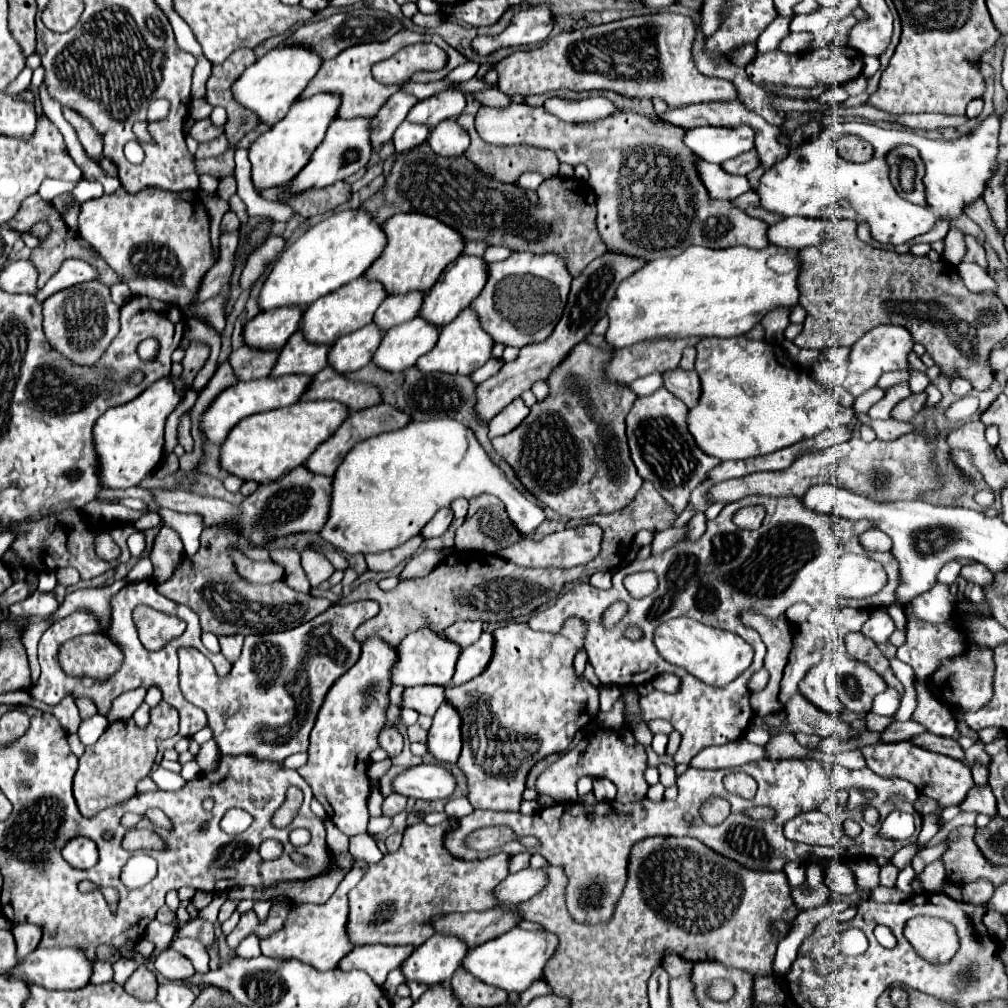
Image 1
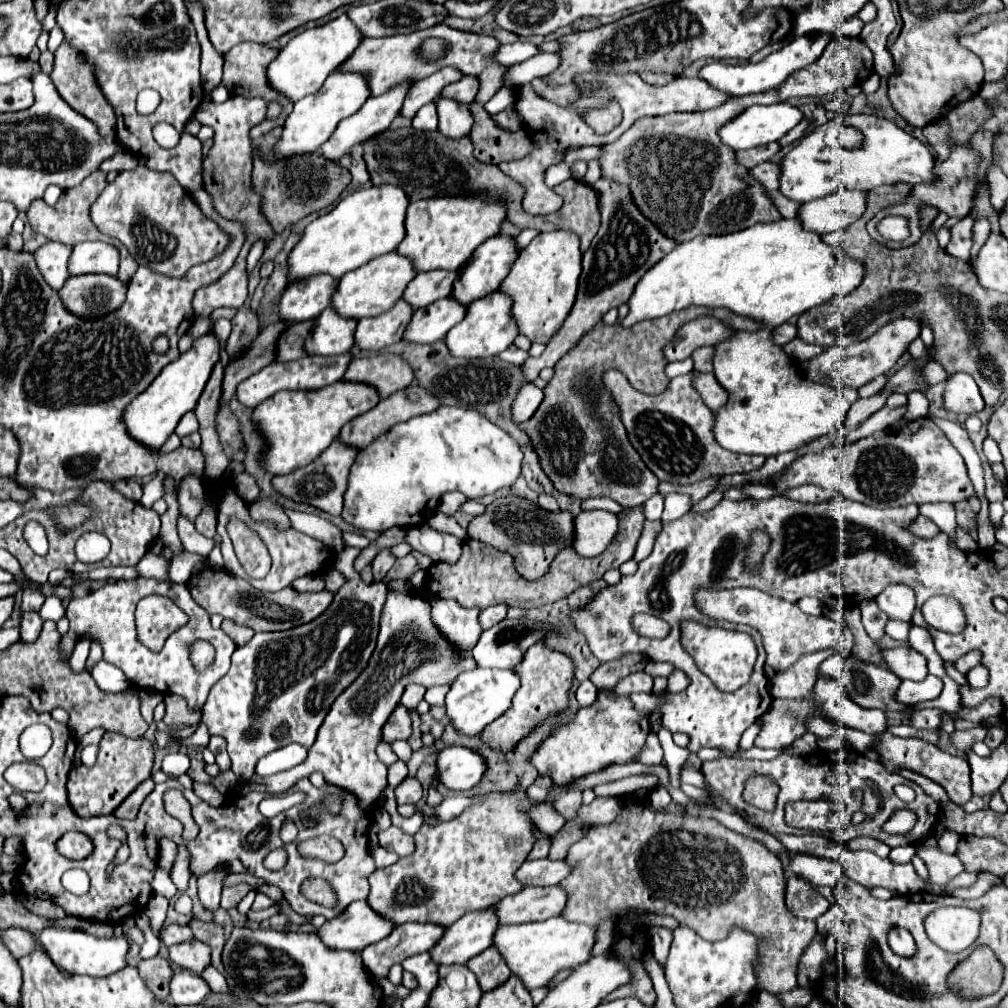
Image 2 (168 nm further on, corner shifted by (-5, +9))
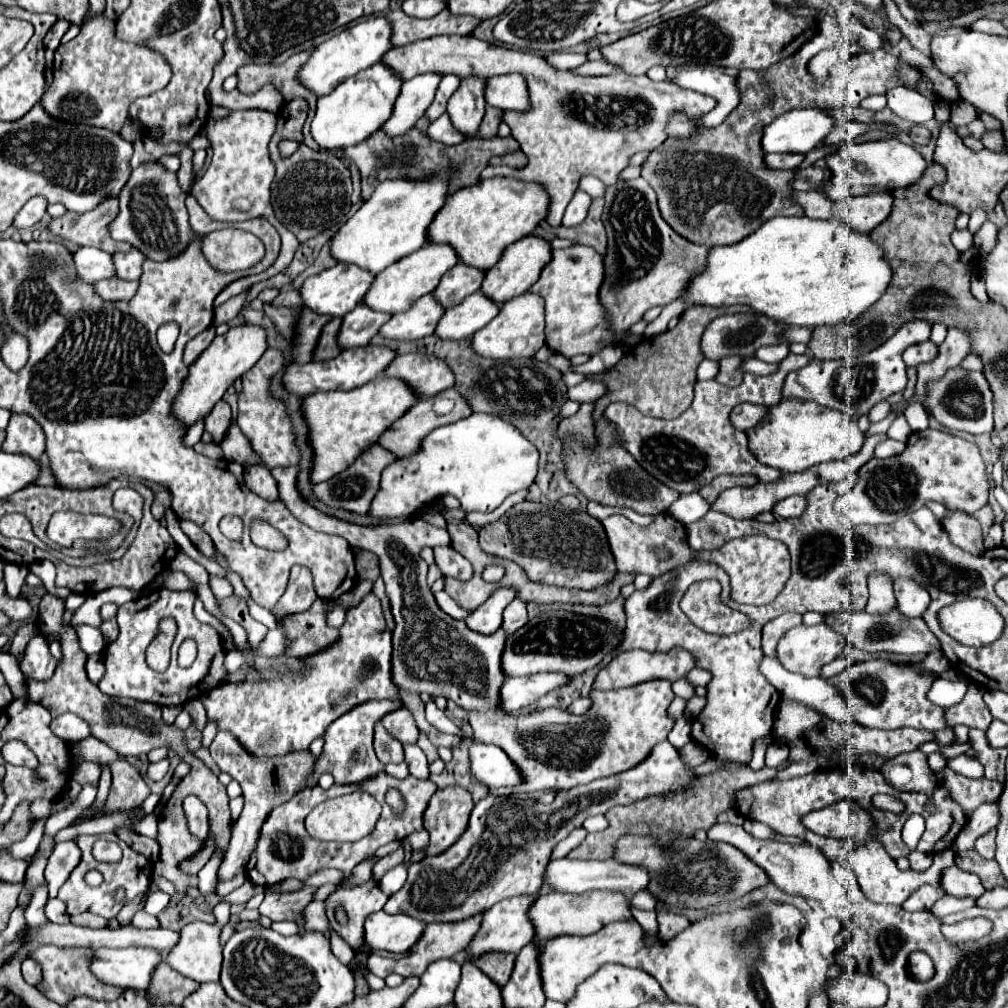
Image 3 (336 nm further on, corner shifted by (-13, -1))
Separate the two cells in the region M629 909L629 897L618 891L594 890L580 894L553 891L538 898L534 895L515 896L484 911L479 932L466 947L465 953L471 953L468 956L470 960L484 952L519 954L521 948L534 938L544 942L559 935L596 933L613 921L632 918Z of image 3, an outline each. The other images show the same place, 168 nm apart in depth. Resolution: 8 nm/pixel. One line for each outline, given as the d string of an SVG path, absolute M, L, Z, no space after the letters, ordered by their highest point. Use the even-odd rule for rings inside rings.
M594 890L580 894L553 891L536 898L531 905L529 916L535 928L536 938L544 942L559 935L596 933L613 921L632 918L629 909L629 897L618 891Z
M519 895L496 903L484 911L479 932L466 947L465 953L471 953L468 959L483 955L484 952L519 954L521 948L536 938L535 928L529 916L531 905L536 901L534 895Z

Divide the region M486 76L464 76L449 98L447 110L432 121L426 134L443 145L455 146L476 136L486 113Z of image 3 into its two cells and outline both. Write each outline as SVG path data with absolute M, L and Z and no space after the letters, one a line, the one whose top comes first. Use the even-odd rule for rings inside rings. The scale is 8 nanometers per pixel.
M464 76L449 98L447 114L451 124L468 138L476 136L486 113L486 76Z
M447 112L431 122L426 134L430 139L448 146L461 144L468 138L451 124L451 119Z

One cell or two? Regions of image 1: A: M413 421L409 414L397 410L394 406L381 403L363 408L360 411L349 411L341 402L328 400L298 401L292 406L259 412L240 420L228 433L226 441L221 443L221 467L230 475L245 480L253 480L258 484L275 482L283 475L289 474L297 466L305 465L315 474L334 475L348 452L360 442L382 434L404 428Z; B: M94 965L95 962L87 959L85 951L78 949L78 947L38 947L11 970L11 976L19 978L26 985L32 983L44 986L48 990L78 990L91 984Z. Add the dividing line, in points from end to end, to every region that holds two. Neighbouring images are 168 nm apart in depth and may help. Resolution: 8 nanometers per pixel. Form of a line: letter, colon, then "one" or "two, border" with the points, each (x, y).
A: two, border (350, 412), (334, 433), (307, 458), (305, 464)
B: one

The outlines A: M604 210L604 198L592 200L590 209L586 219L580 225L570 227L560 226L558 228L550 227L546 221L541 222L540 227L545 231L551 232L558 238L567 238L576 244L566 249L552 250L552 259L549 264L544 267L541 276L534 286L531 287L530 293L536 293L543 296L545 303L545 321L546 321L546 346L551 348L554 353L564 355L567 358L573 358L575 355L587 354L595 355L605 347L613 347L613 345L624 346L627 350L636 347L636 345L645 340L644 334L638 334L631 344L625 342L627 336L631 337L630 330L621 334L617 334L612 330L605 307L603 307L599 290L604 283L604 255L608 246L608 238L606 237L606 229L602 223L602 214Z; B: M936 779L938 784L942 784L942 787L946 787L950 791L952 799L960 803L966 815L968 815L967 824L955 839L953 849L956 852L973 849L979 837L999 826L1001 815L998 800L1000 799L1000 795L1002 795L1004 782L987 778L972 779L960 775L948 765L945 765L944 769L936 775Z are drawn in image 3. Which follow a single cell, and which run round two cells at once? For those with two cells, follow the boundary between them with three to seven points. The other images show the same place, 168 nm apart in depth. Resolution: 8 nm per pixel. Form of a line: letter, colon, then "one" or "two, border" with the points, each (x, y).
A: two, border (576, 244), (587, 244), (603, 256)
B: two, border (997, 802), (983, 802), (968, 816)

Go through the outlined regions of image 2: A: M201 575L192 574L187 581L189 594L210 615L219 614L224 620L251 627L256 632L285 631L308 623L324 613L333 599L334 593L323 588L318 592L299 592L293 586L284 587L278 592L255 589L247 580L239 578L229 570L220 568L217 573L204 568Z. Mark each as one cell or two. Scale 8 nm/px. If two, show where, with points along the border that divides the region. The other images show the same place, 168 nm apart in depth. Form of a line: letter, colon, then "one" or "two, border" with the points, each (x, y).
A: one

